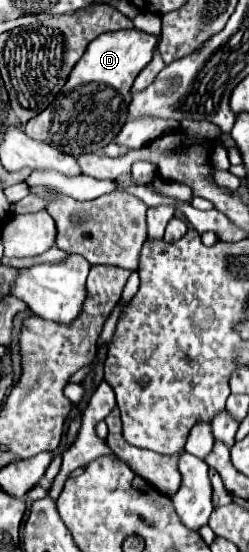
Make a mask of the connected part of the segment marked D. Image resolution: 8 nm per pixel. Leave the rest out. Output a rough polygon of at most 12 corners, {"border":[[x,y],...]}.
{"border":[[154,35],[96,37],[30,139],[74,157],[128,121]]}

